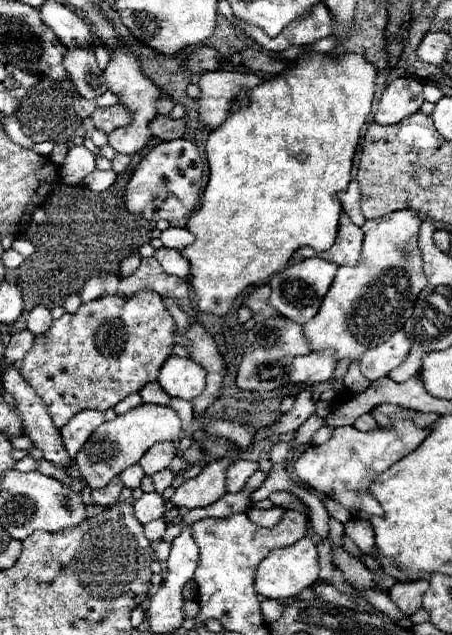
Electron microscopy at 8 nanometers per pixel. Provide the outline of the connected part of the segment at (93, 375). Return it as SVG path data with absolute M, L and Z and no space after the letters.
M143 291L135 295L107 295L81 305L73 315L65 313L61 319L57 319L43 337L37 337L33 349L25 355L19 373L47 405L53 425L63 427L75 413L83 409L107 411L127 395L137 393L145 383L157 381L163 361L171 355L173 333L175 321L157 293Z

